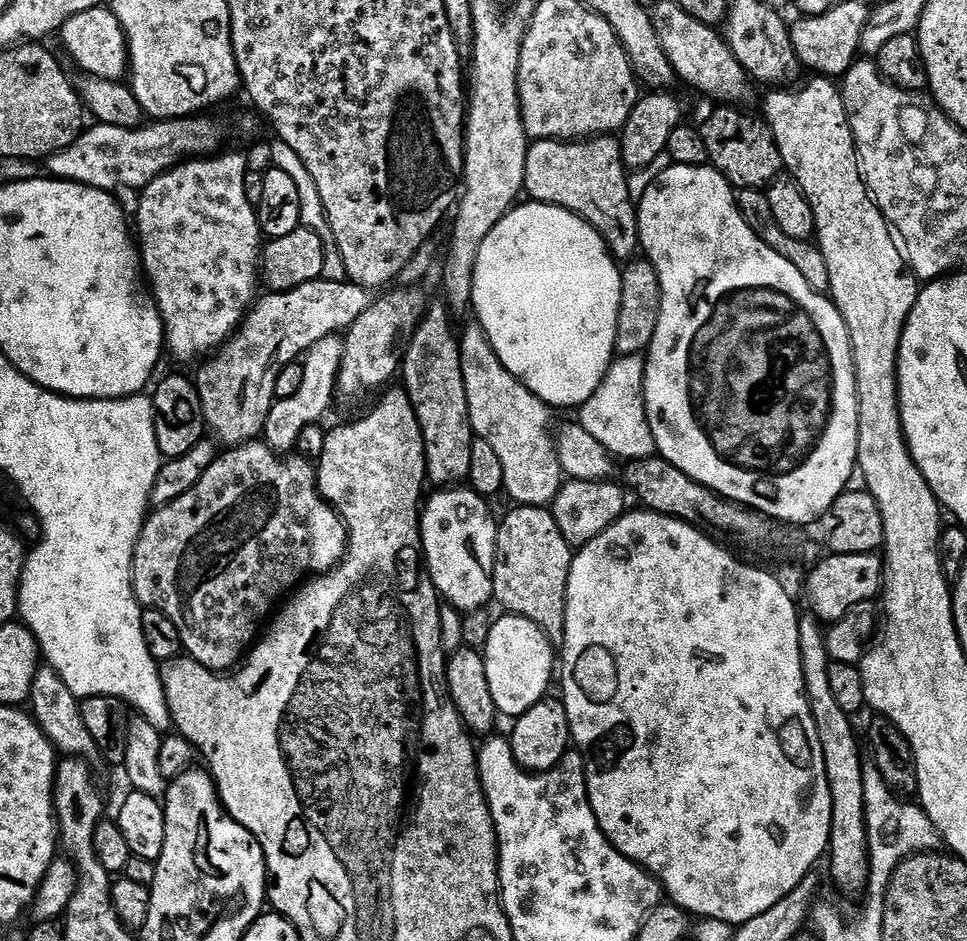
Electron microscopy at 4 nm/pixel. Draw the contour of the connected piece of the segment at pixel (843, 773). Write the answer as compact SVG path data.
M812 614L800 616L800 653L802 654L802 674L804 689L814 714L814 722L820 731L822 754L824 755L825 774L828 775L829 794L833 802L832 838L830 841L830 876L846 892L863 893L871 876L871 858L868 854L867 822L863 806L863 772L865 761L860 761L860 744L856 741L856 732L852 729L853 717L838 706L838 693L830 687L830 661L828 647L824 641L826 635L821 621Z

